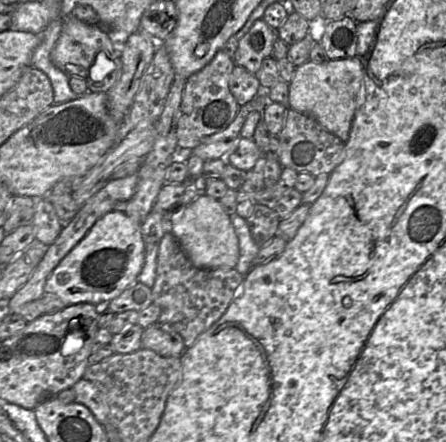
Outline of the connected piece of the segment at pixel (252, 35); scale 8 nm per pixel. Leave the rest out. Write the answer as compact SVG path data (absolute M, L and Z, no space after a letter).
M262 18L256 20L249 31L239 39L234 62L252 74L256 74L262 61L272 55L275 30Z

